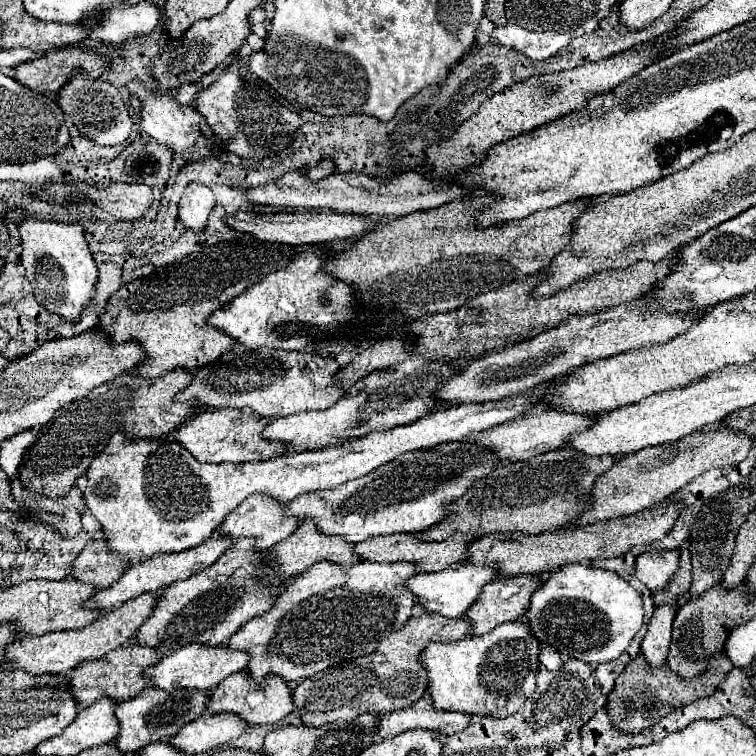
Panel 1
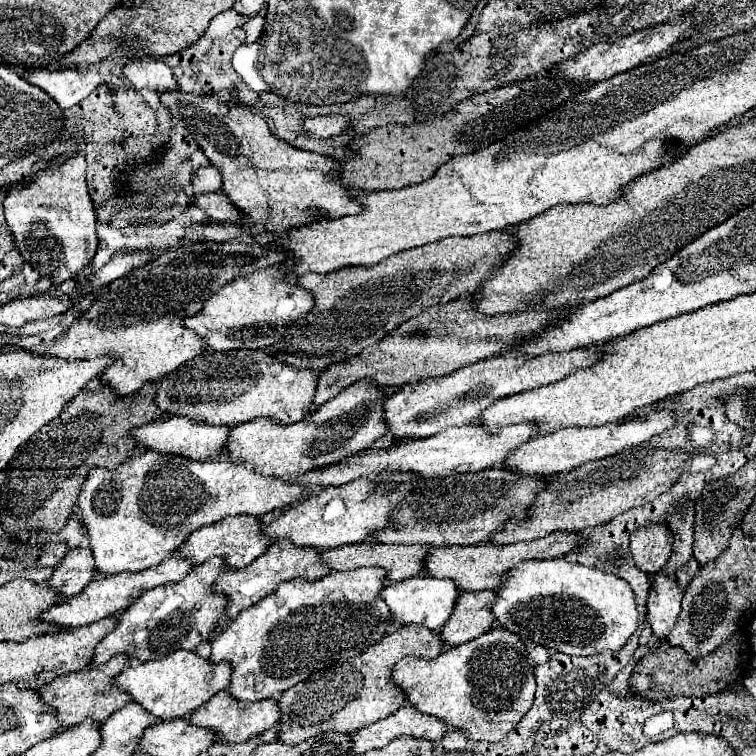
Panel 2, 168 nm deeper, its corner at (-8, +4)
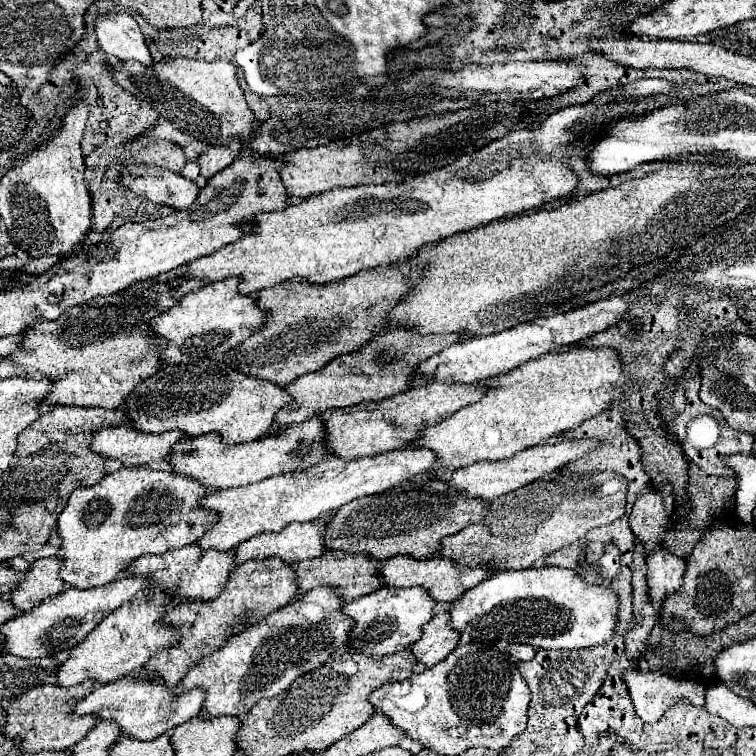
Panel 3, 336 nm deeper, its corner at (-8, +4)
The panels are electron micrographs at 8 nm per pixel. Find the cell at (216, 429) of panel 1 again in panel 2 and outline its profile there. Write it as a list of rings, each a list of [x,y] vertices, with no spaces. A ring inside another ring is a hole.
[[[173,416],[173,418],[157,418],[141,428],[131,430],[131,438],[137,442],[137,446],[143,446],[145,450],[159,450],[161,454],[179,454],[183,458],[201,460],[201,458],[215,458],[223,452],[225,440],[229,434],[229,426],[207,426],[197,424],[185,416]]]

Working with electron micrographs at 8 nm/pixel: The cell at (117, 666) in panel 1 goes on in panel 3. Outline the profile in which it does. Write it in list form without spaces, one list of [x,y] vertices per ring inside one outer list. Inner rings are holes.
[[[91,680],[77,684],[77,686],[59,686],[59,684],[47,684],[47,686],[37,686],[35,690],[29,690],[27,694],[15,698],[5,710],[9,714],[5,730],[7,736],[19,736],[23,742],[19,744],[19,750],[25,752],[39,752],[39,750],[65,750],[75,746],[75,742],[81,742],[85,734],[99,722],[95,714],[83,714],[77,716],[75,702],[85,698],[95,684]]]

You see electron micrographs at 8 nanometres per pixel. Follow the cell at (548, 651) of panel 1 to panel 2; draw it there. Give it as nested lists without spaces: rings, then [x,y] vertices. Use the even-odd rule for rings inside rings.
[[[527,644],[527,654],[529,654],[529,660],[533,660],[533,664],[545,664],[549,660],[547,648],[539,644]]]

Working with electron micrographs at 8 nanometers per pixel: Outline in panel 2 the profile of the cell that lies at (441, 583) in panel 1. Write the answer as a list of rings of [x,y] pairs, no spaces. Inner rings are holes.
[[[415,576],[403,582],[391,582],[381,590],[381,598],[389,606],[393,622],[399,622],[401,626],[421,624],[421,626],[427,626],[429,630],[441,628],[451,618],[457,596],[459,596],[459,590],[455,588],[453,580],[431,578],[431,576]]]

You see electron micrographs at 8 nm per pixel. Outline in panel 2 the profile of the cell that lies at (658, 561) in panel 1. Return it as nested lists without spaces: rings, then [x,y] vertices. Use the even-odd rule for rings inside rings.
[[[647,524],[631,532],[629,550],[637,562],[637,568],[645,574],[655,574],[669,560],[673,550],[673,534],[663,524]]]

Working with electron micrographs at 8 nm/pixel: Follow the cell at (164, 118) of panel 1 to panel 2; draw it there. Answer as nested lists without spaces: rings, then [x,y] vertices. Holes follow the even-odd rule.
[[[149,56],[143,58],[131,58],[123,66],[123,78],[137,90],[141,92],[143,88],[149,88],[153,92],[157,90],[177,90],[179,84],[173,78],[173,72],[167,64],[161,60],[153,60]]]

